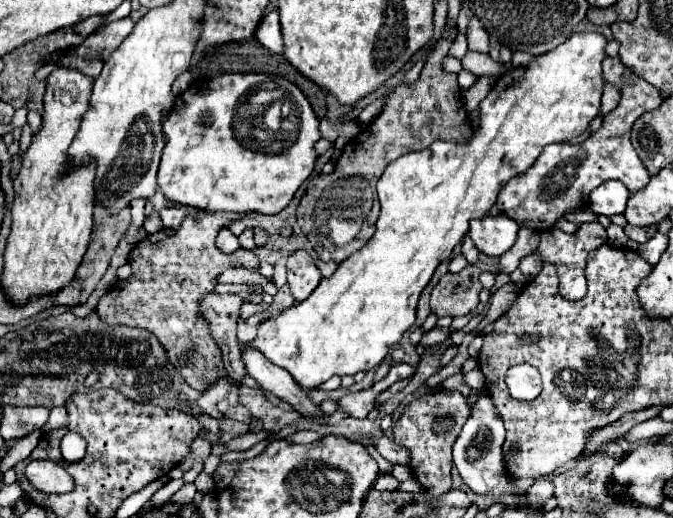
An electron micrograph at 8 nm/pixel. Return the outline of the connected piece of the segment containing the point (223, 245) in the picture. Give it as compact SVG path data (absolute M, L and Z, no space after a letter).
M222 227L218 237L216 237L216 247L224 253L234 253L236 249L240 249L240 243L238 243L236 235L232 235L226 227Z

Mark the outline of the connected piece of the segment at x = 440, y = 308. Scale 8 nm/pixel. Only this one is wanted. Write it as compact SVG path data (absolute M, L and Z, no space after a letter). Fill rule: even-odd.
M468 265L460 273L446 273L432 289L432 313L436 313L438 317L470 315L476 309L478 293L482 291L478 277L480 269L476 265Z

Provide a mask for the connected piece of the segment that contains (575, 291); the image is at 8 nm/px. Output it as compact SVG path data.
M582 223L574 235L566 235L560 229L552 229L542 235L542 241L540 241L536 253L542 257L542 261L556 265L558 277L560 277L560 291L566 291L566 295L562 295L562 297L566 297L568 301L578 301L586 295L584 267L586 267L588 253L602 247L606 241L608 241L606 229L600 223Z

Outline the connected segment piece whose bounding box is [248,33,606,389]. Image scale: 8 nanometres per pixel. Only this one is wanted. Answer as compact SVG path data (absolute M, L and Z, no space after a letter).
M574 33L566 43L520 69L520 77L518 67L514 67L498 79L488 97L480 103L480 129L474 131L466 145L436 141L428 149L392 161L378 181L382 211L374 237L360 251L342 261L334 275L322 279L306 301L266 319L248 347L264 353L270 363L292 373L296 383L304 389L314 389L334 375L356 375L380 365L390 347L414 325L416 303L422 289L428 285L434 269L450 257L452 249L468 233L470 221L486 217L488 209L496 203L500 189L512 177L530 169L546 145L582 135L588 123L598 115L604 87L604 47L606 39L600 33Z

